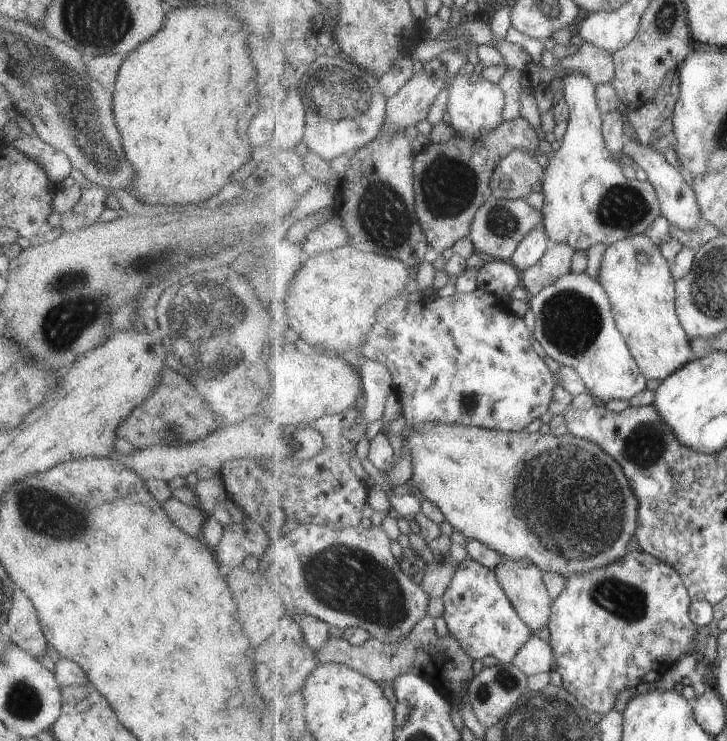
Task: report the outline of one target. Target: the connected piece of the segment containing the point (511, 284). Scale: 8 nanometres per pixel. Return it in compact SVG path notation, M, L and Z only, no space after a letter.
M487 259L485 264L478 270L478 288L486 290L488 293L503 298L511 294L517 286L522 287L522 272L512 262L499 259Z

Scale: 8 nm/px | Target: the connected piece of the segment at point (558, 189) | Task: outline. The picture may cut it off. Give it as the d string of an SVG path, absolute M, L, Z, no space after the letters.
M571 70L563 77L564 96L570 106L571 116L567 132L558 151L549 160L543 178L543 208L545 228L551 242L570 244L576 251L587 249L595 242L607 246L618 240L640 235L653 224L655 218L662 215L658 192L651 181L629 180L623 174L623 168L615 160L604 136L604 114L600 111L596 99L596 84L582 71Z

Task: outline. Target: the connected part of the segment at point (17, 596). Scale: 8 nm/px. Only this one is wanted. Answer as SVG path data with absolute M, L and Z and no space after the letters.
M15 585L11 604L4 626L8 639L13 645L17 645L28 655L39 660L45 655L47 643L31 602L21 590L15 588Z

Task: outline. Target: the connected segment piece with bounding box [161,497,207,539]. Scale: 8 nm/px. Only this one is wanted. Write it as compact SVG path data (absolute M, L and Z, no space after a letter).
M169 497L161 506L179 530L196 539L202 534L202 526L207 515L199 506L194 507L181 503L173 497Z

